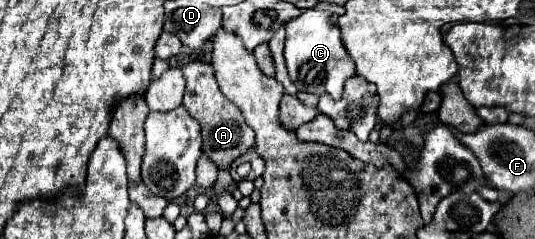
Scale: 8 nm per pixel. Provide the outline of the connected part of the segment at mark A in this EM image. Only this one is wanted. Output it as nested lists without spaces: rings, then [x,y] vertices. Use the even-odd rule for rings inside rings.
[[[188,63],[182,67],[182,73],[186,79],[186,93],[182,105],[202,127],[202,151],[216,163],[218,169],[228,171],[236,157],[244,155],[248,149],[254,147],[254,131],[244,123],[240,109],[234,103],[230,103],[220,91],[210,63]]]

